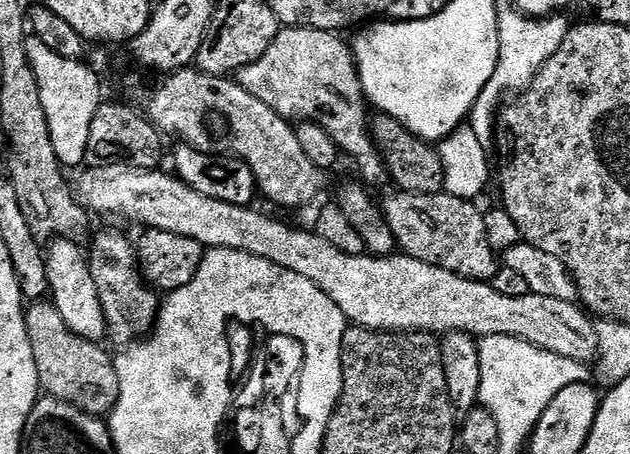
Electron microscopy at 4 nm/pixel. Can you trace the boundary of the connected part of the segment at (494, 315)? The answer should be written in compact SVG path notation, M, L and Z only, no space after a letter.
M94 168L85 172L79 176L78 183L73 183L72 190L87 212L119 214L130 222L139 222L139 227L172 232L196 240L204 248L232 248L272 260L272 264L280 264L280 268L312 280L344 312L347 323L369 330L425 332L435 336L464 332L479 340L512 336L568 360L590 364L598 357L595 319L578 302L531 293L503 296L491 283L461 278L401 252L386 258L367 253L348 256L348 252L332 248L313 229L297 230L250 206L212 200L212 196L196 192L173 173L162 174L161 169L122 168L107 173L110 174L107 178Z

